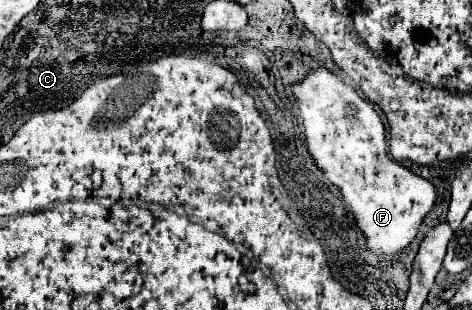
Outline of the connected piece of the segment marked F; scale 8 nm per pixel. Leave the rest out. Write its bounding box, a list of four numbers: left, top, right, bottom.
[293,67,437,257]

